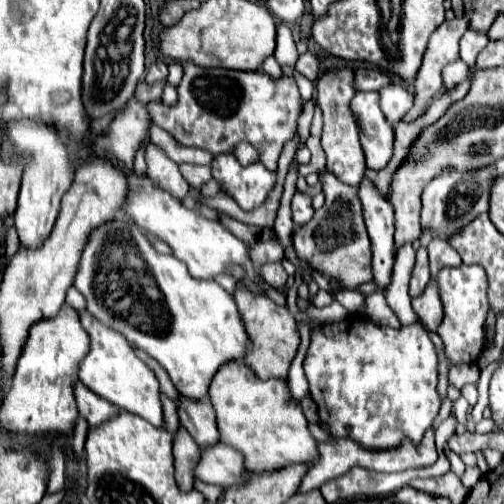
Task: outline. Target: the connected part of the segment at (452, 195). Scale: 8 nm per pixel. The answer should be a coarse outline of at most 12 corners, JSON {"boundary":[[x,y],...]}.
{"boundary":[[493,165],[445,167],[423,191],[423,227],[449,239],[489,211]]}

